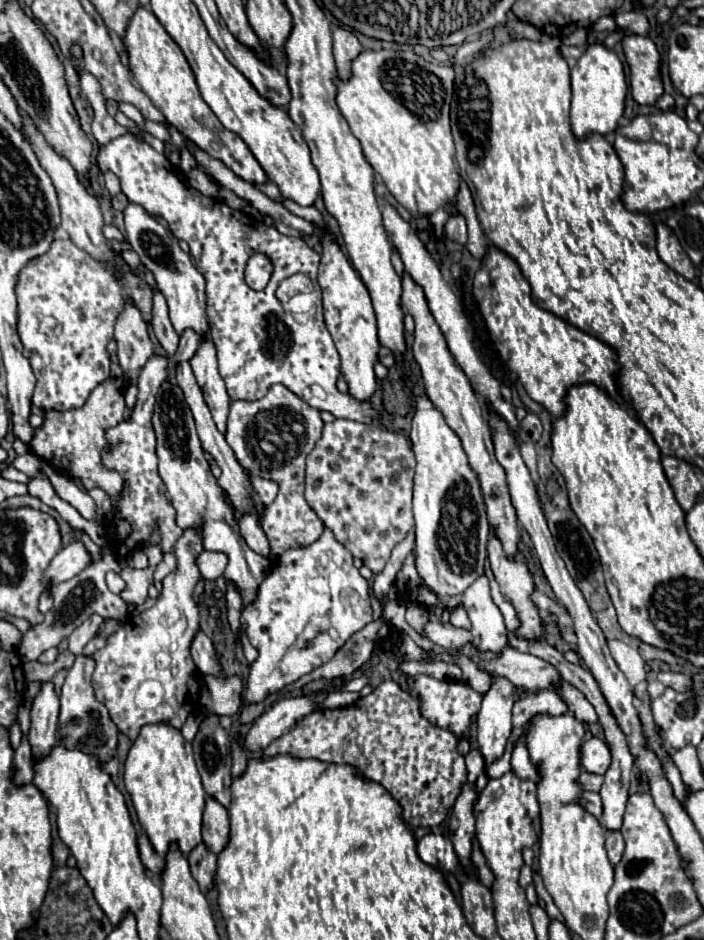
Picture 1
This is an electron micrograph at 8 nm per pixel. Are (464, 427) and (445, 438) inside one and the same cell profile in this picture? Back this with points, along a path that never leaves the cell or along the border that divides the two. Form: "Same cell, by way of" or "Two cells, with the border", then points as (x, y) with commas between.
Two cells, with the border (426, 392), (429, 399), (441, 410), (447, 425), (461, 439), (469, 465), (479, 478), (486, 507)

